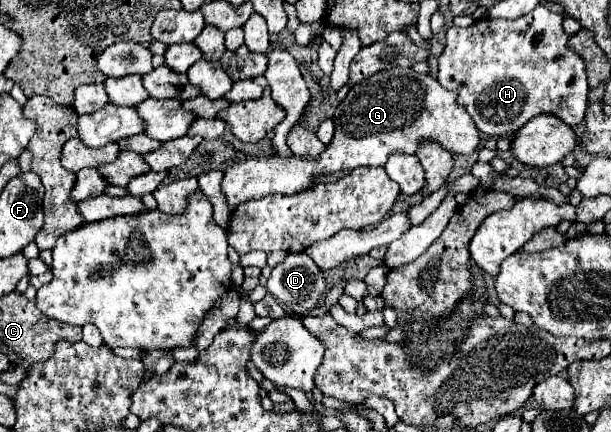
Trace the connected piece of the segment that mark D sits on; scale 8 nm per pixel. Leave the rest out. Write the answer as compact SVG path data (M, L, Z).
M287 254L287 258L271 270L267 292L279 304L299 304L313 310L325 294L325 278L319 266L305 254Z

